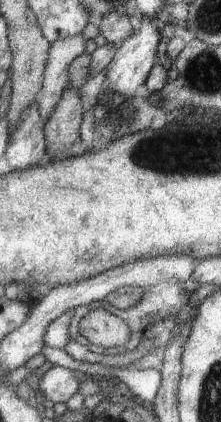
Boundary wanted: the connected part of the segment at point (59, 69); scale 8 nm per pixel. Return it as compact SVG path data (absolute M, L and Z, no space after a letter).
M82 33L58 39L50 46L43 86L38 96L38 111L48 120L62 99L64 87L69 83L69 71L74 59L84 53L86 39Z

